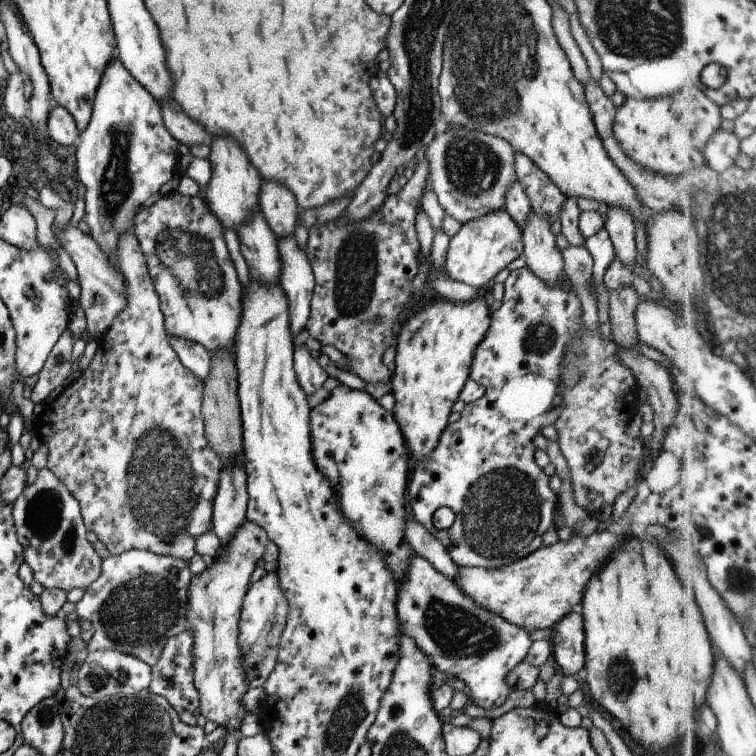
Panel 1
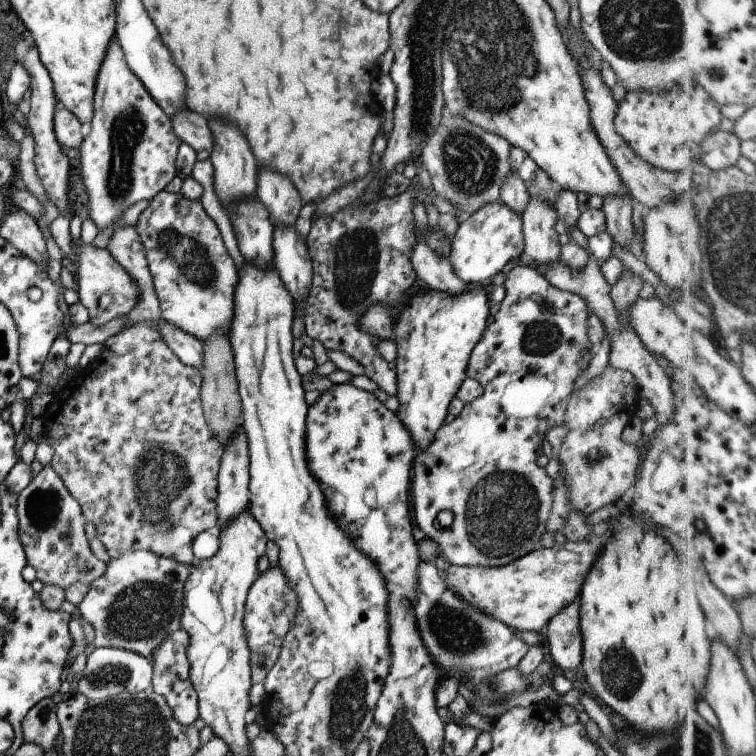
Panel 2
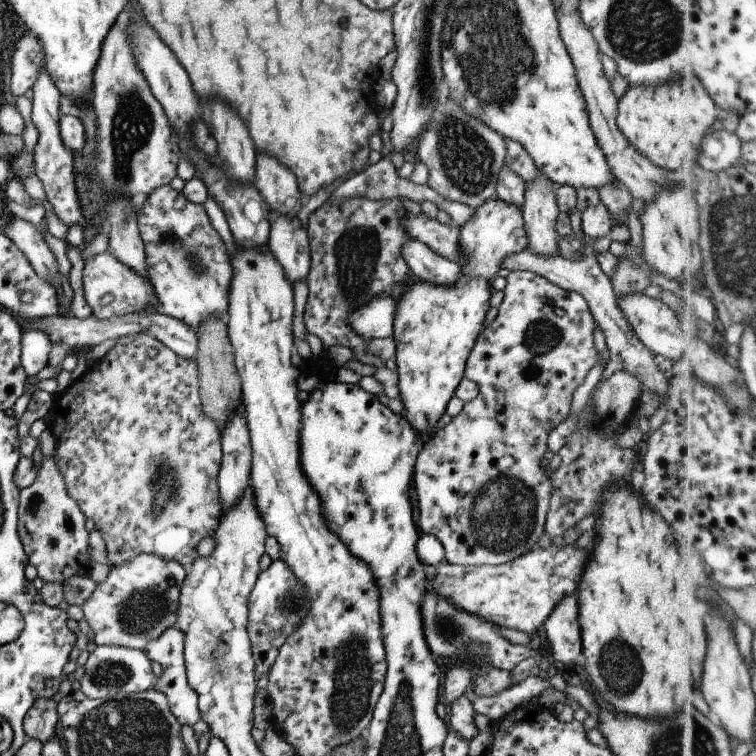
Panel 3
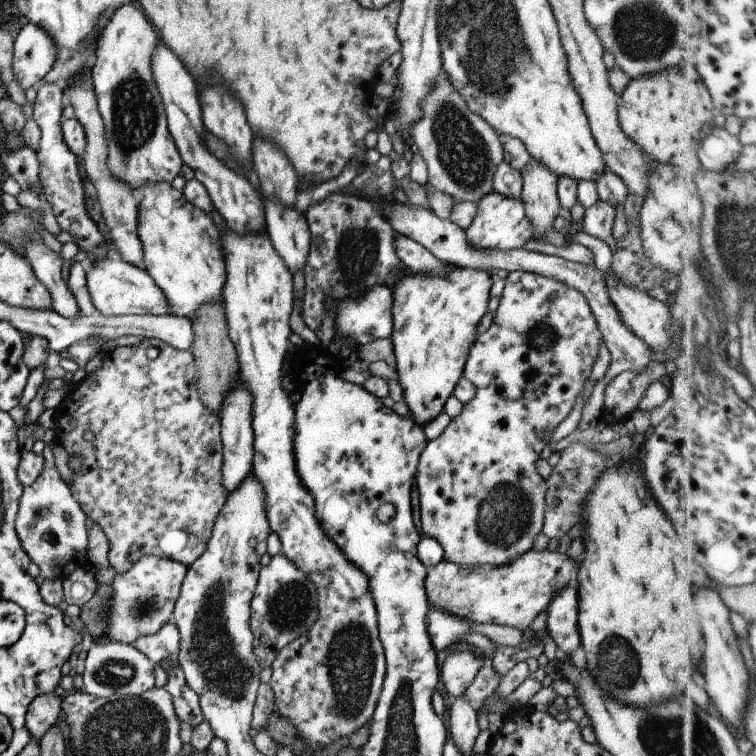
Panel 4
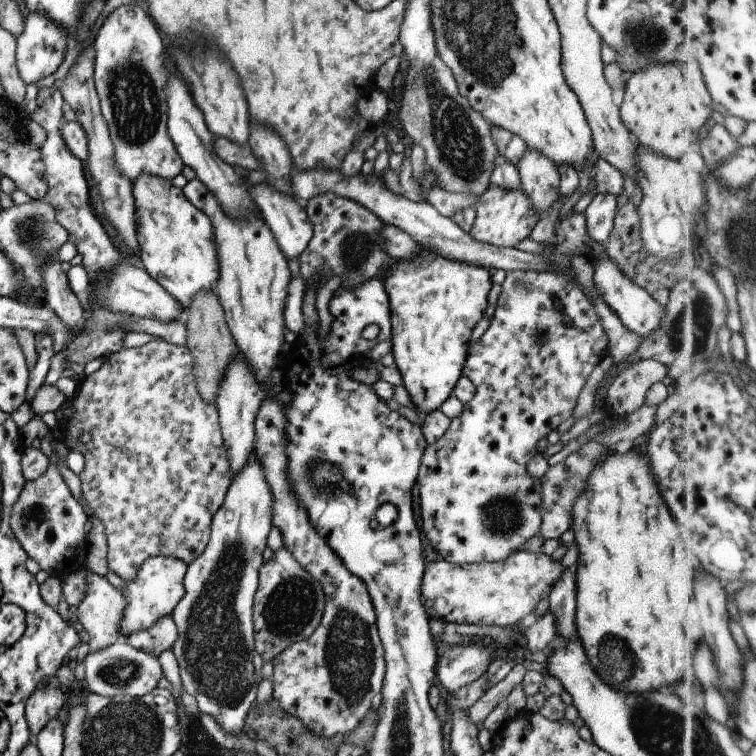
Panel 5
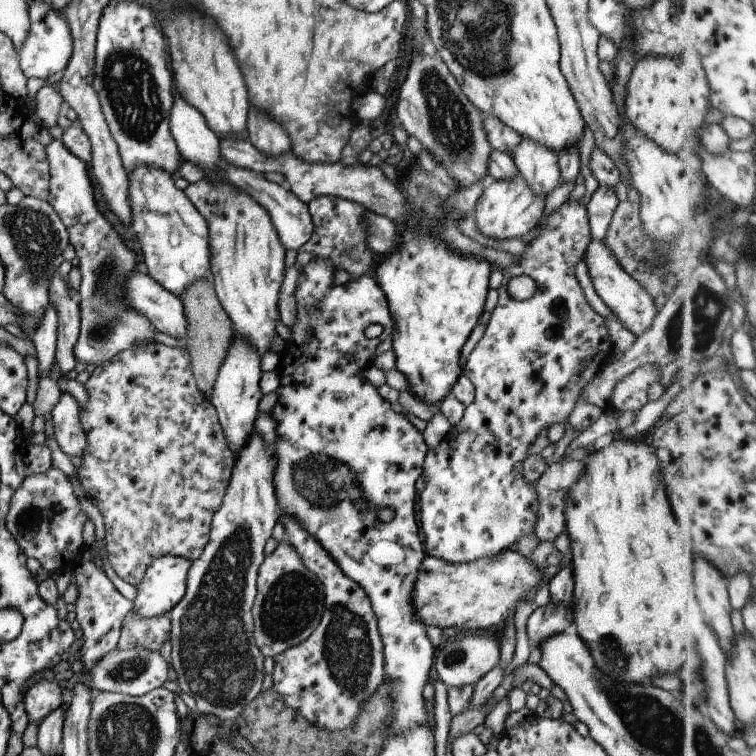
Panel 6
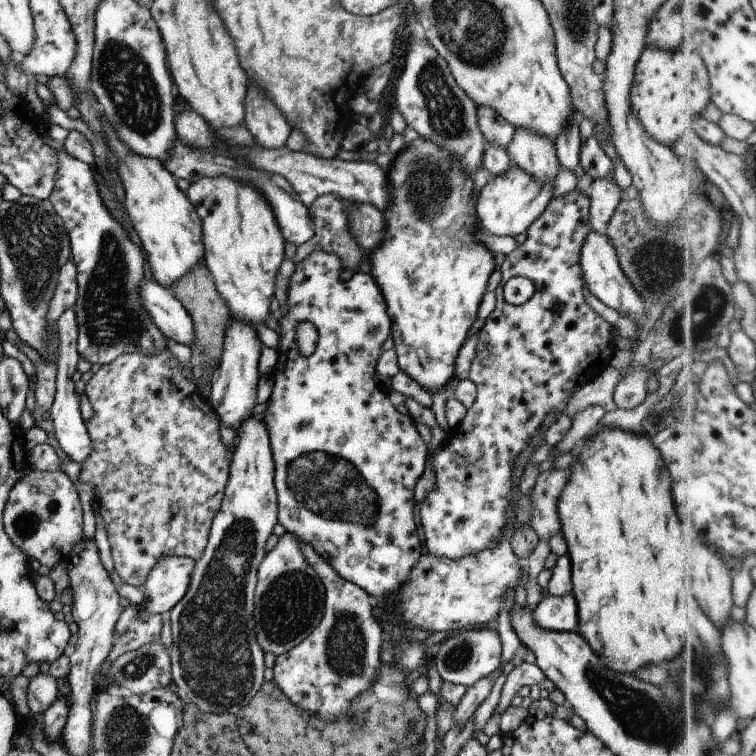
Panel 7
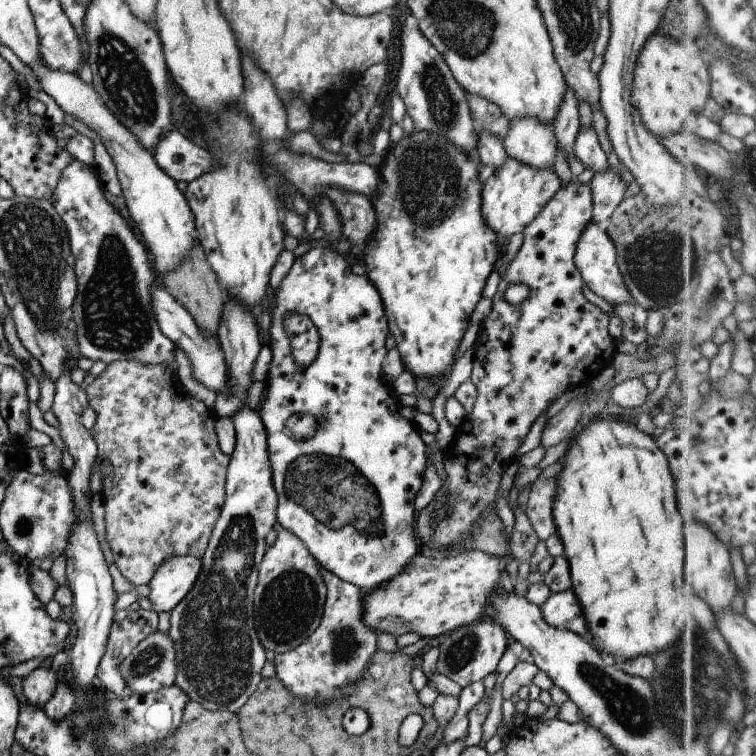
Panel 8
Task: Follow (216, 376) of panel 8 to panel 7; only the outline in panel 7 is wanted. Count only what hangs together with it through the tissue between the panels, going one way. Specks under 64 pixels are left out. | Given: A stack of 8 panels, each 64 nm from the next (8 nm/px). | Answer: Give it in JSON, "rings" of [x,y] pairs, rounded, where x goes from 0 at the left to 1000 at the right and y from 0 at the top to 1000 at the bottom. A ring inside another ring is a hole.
{"rings":[[[196,365],[185,378],[184,392],[194,418],[218,447],[253,458],[258,450],[255,427],[225,382],[209,377]]]}

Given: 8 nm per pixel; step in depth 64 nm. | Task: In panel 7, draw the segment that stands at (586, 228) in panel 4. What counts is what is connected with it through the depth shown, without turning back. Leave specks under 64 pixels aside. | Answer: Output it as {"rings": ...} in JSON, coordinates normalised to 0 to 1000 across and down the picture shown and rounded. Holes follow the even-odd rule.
{"rings":[[[787,235],[779,258],[779,294],[782,304],[800,311],[800,303],[823,267],[823,250],[815,238]]]}

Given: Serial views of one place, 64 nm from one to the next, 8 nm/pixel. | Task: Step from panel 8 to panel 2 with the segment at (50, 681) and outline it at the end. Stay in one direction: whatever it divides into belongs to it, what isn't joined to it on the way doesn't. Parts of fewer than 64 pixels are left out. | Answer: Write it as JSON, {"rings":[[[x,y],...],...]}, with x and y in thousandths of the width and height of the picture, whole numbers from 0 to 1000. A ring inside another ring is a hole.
{"rings":[[[67,923],[53,925],[28,955],[33,981],[53,985],[58,995],[77,988],[79,956],[75,948],[75,930]]]}

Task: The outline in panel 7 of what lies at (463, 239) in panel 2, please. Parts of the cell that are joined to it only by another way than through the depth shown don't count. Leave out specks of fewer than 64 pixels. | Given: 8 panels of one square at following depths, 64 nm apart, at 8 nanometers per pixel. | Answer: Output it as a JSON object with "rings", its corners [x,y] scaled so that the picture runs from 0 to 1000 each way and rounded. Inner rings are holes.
{"rings":[[[680,217],[668,230],[649,234],[628,265],[628,286],[638,307],[683,313],[696,310],[698,302],[720,282],[731,262],[731,243],[714,245]]]}

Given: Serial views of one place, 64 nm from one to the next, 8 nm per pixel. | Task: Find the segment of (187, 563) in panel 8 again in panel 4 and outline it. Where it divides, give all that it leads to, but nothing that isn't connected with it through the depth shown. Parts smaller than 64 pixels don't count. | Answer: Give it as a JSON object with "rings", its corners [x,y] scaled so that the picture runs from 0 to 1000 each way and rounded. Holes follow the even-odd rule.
{"rings":[[[188,735],[164,759],[153,758],[144,770],[149,787],[143,796],[143,812],[140,812],[143,828],[138,836],[138,847],[177,853],[185,841],[206,839],[217,825],[228,821],[247,754],[249,750],[238,742]]]}

